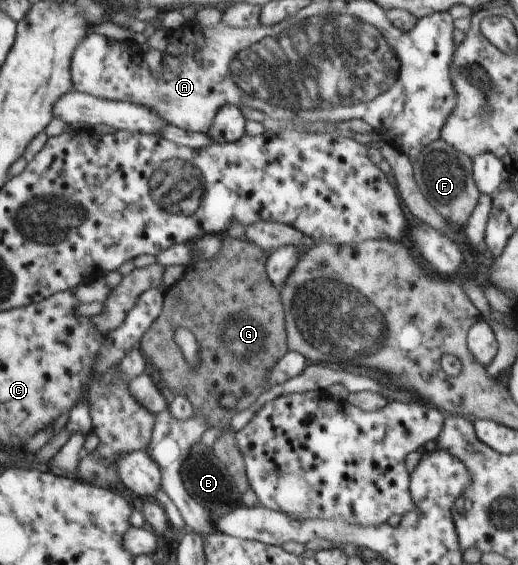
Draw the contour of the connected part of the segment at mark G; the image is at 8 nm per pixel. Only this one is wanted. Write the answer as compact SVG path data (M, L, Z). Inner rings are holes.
M224 235L221 252L215 260L188 264L184 267L184 278L164 289L161 312L142 334L138 343L144 359L150 359L150 363L166 377L168 389L175 394L183 395L191 403L196 415L205 418L207 428L219 431L211 445L214 457L226 467L240 493L249 488L249 482L245 475L244 456L235 440L236 432L229 428L228 423L237 412L254 407L254 403L262 399L262 392L271 386L266 383L269 371L288 350L280 289L270 283L269 273L266 271L270 252L264 251L245 238L230 239L230 236ZM170 325L192 325L194 329L200 329L197 331L199 335L195 335L199 347L199 364L195 368L191 368L184 359L182 335L177 335L174 341L174 335L170 335ZM224 392L232 392L237 397L237 406L230 411L219 405L220 396Z

